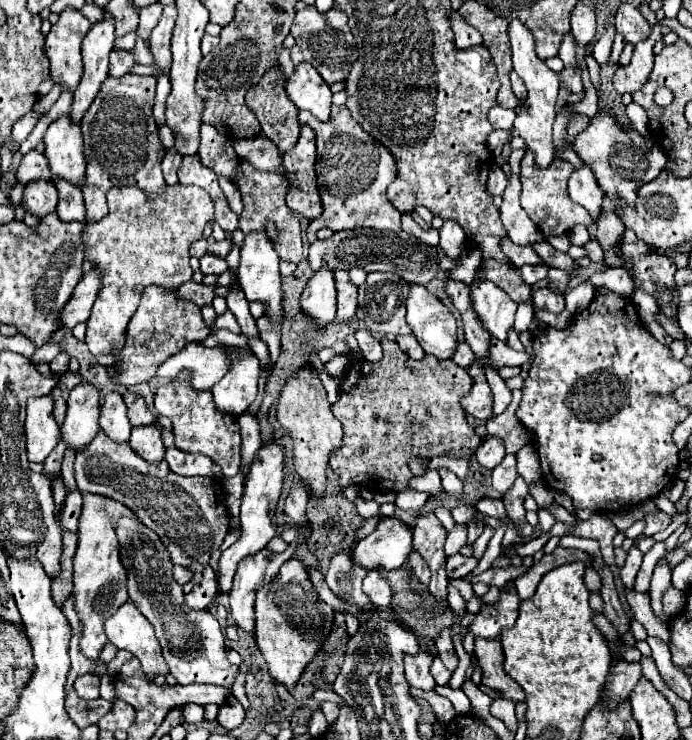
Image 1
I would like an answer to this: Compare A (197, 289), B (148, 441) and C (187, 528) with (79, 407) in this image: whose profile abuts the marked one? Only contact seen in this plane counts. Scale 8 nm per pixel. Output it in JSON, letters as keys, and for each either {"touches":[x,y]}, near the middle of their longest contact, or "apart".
{"A":"apart","B":"apart","C":{"touches":[88,443]}}

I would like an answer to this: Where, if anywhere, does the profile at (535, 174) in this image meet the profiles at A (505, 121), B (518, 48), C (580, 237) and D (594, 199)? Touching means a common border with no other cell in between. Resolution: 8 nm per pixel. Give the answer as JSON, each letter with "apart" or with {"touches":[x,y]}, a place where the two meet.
{"A":"apart","B":{"touches":[535,162]},"C":{"touches":[577,224]},"D":{"touches":[578,203]}}

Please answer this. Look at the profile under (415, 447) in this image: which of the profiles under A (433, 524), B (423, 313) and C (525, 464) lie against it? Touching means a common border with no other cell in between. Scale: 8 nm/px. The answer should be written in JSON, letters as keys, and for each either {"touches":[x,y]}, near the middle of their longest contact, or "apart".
{"A":"apart","B":{"touches":[437,358]},"C":"apart"}

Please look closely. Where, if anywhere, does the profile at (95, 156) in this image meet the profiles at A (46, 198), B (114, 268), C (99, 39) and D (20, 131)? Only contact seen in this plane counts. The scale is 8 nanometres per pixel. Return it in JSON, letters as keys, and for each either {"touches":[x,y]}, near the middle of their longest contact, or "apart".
{"A":"apart","B":{"touches":[121,186]},"C":{"touches":[94,99]},"D":"apart"}

